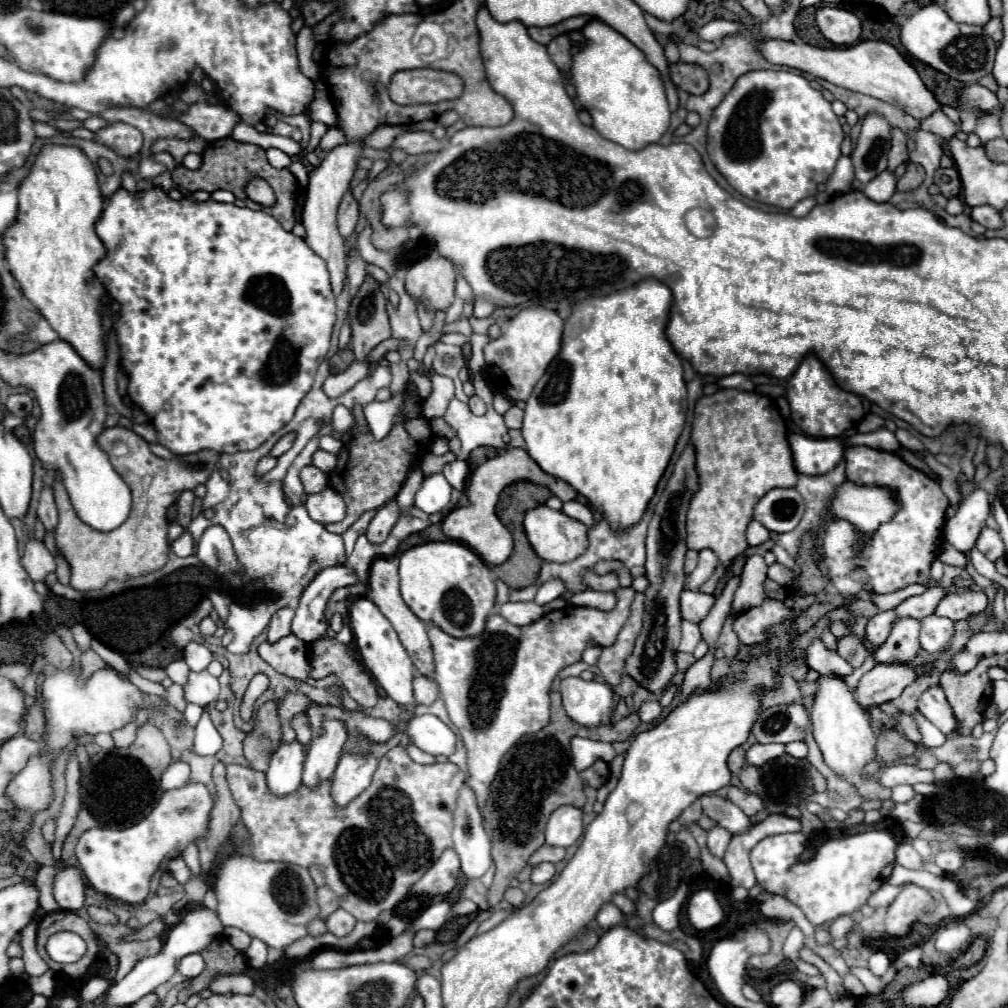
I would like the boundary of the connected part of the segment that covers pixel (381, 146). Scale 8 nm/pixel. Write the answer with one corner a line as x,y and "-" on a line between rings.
379,126
379,128
365,140
365,144
369,144
371,148
377,148
377,150
385,150
385,148
391,148
391,142
393,142
401,132
407,132
407,128
401,128
401,126

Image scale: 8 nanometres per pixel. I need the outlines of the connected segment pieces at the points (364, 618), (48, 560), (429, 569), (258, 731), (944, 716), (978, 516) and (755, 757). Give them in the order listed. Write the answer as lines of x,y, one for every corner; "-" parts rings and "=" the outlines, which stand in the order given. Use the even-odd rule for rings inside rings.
355,598
349,610
349,626
355,636
355,646
359,650
359,656
365,664
365,668
371,672
371,676
377,680
377,684
385,690
385,694
403,706
417,704
413,700
413,676
415,668
407,654
407,650
401,646
397,632
389,624
389,620
381,614
381,610
369,600
369,598
=
31,538
25,544
25,552
21,556
21,566
31,576
33,582
43,582
47,574
55,572
55,558
49,554
49,550
43,546
43,542
37,542
=
427,542
399,554
401,596
411,612
437,624
455,638
473,638
485,630
487,616
495,606
495,580
489,566
465,544
=
257,718
255,730
245,738
243,750
250,768
266,772
273,750
279,744
279,718
=
931,686
919,698
919,712
935,724
945,736
951,736
957,730
957,720
953,720
953,710
945,700
941,686
=
973,490
963,504
959,506
957,514
947,520
945,524
945,540
961,552
967,552
975,546
985,520
991,514
991,502
985,490
=
753,744
747,750
745,760
747,760
747,764
761,766
761,764
767,764
769,760
775,760
783,752
785,752
785,746
783,744

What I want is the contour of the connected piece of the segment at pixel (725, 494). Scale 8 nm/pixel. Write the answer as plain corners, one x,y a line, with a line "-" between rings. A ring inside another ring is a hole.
717,390
697,400
691,444
697,448
701,488
689,502
687,548
713,550
725,568
745,552
745,530
753,520
757,500
773,488
793,488
797,484
787,436
779,434
781,418
775,414
775,402
765,394

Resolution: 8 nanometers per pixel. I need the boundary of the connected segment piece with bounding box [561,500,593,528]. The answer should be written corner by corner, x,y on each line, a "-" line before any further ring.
577,500
565,502
561,512
567,514
567,516
571,516
571,518
575,518
575,520
579,520
579,522
583,522
583,524
589,526
589,528
593,526
593,514
591,514
591,508
585,506
585,504
581,504
581,502
577,502

